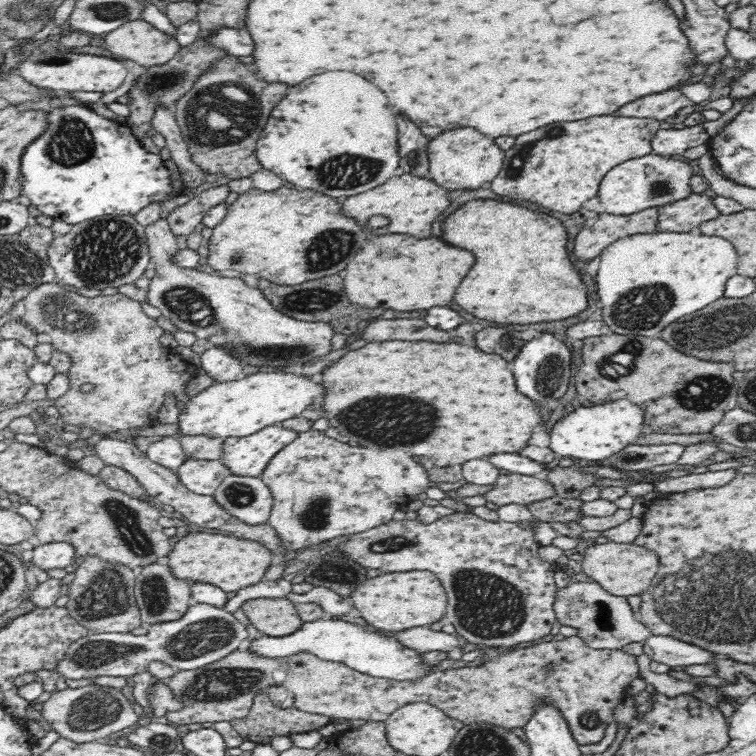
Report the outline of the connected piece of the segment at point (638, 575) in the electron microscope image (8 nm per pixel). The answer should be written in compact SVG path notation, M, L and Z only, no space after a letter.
M614 541L597 544L586 548L582 570L592 576L610 594L618 596L644 595L659 569L659 558L654 550L634 543L618 543Z

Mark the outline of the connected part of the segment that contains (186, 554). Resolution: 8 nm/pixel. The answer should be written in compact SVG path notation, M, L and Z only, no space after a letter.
M190 533L171 547L167 554L170 574L174 578L202 584L211 584L224 592L238 592L264 579L272 554L263 544L242 540L230 535Z

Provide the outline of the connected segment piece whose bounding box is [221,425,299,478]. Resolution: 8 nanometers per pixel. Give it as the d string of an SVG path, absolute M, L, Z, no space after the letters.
M272 425L242 438L226 438L221 461L234 476L256 478L265 472L270 460L299 433Z

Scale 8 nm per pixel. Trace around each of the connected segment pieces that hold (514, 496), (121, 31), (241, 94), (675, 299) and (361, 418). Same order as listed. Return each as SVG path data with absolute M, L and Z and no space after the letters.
M499 474L496 482L484 494L484 500L502 506L504 504L530 505L555 496L549 482L541 476L524 474Z
M145 19L129 20L105 35L103 48L116 54L120 60L133 60L144 68L164 66L182 48L180 43Z
M222 55L218 60L212 61L211 65L199 74L193 88L178 98L174 110L178 130L181 130L182 138L188 145L191 161L204 174L218 174L230 180L248 178L262 170L263 166L256 160L255 155L258 138L266 128L272 110L278 106L282 98L286 98L286 92L286 86L266 86L252 72L250 66L240 63L234 56Z
M634 234L605 248L595 277L596 292L602 305L602 321L614 334L632 337L630 332L636 330L648 338L662 338L660 332L668 324L724 296L726 282L736 274L738 254L725 238L698 234Z
M402 340L370 342L368 346L358 348L358 350L350 350L342 358L338 358L330 368L324 370L322 378L324 378L324 382L321 384L326 386L325 390L327 390L328 398L324 396L324 402L322 402L320 409L321 416L328 421L330 428L337 430L342 436L346 436L344 442L348 442L350 446L361 446L362 448L400 450L410 457L425 456L432 461L434 466L440 469L461 466L468 460L474 458L484 459L492 456L492 454L518 453L530 440L532 428L541 422L536 405L532 404L526 396L518 394L518 390L514 388L514 378L512 378L512 372L508 370L508 364L500 356L482 354L482 352L478 352L478 350L474 350L466 344L432 344L432 342L402 342Z

